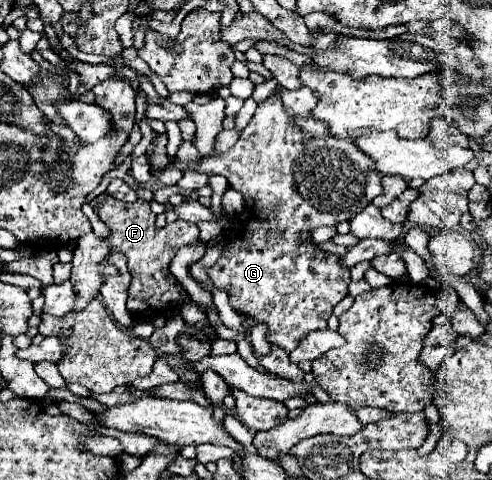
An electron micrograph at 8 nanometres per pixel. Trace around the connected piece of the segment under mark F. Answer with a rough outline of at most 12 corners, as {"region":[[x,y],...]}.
{"region":[[149,203],[97,209],[131,271],[131,315],[169,315],[181,291],[169,263],[197,241],[187,221],[155,227]]}

